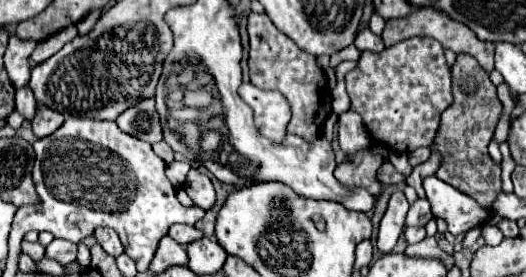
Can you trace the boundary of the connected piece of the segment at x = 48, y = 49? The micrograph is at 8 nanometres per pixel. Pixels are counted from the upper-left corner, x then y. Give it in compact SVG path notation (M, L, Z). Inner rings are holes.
M75 26L63 28L63 30L57 32L55 36L51 36L51 38L47 38L47 40L39 42L37 48L35 48L33 54L31 54L31 60L33 60L35 64L45 62L45 60L51 58L55 52L59 52L59 50L61 50L69 40L73 40L75 36L77 36L77 28L75 28Z

